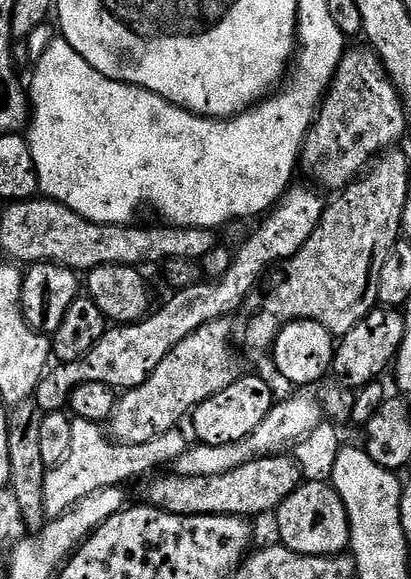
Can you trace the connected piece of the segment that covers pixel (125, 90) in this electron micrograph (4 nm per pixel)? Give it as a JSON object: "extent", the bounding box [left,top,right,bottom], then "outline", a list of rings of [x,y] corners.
{"extent":[26,35,346,229],"outline":[[[295,35],[296,52],[294,62],[290,67],[290,74],[283,84],[284,91],[277,90],[275,93],[269,94],[259,103],[242,112],[241,115],[233,115],[231,119],[208,119],[205,115],[195,115],[193,111],[174,106],[170,101],[158,97],[153,91],[147,91],[129,83],[119,83],[98,73],[98,69],[91,67],[66,40],[62,37],[55,38],[49,41],[48,48],[41,53],[40,60],[37,61],[36,68],[32,71],[32,84],[29,87],[27,84],[26,87],[26,99],[30,104],[26,138],[33,169],[36,171],[36,185],[39,194],[43,198],[53,199],[66,209],[78,213],[83,219],[89,219],[95,223],[131,224],[135,220],[132,218],[135,217],[136,210],[145,203],[146,206],[153,207],[164,218],[161,220],[165,224],[174,227],[203,227],[205,229],[217,229],[216,227],[230,222],[231,219],[248,219],[251,215],[263,216],[288,189],[293,182],[292,174],[298,171],[300,150],[304,148],[304,138],[308,136],[313,123],[316,122],[320,104],[332,83],[332,78],[336,76],[336,70],[346,50],[344,35]]]}

